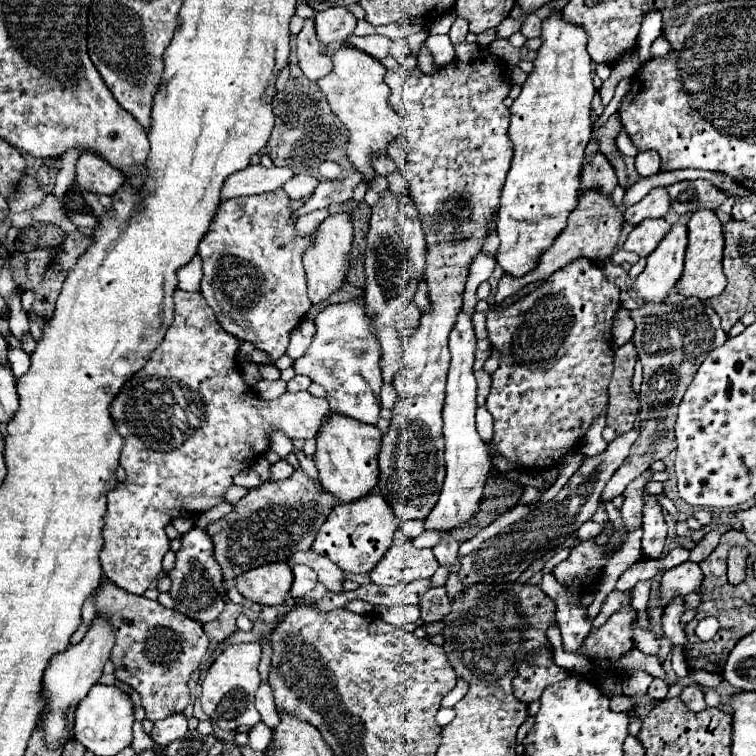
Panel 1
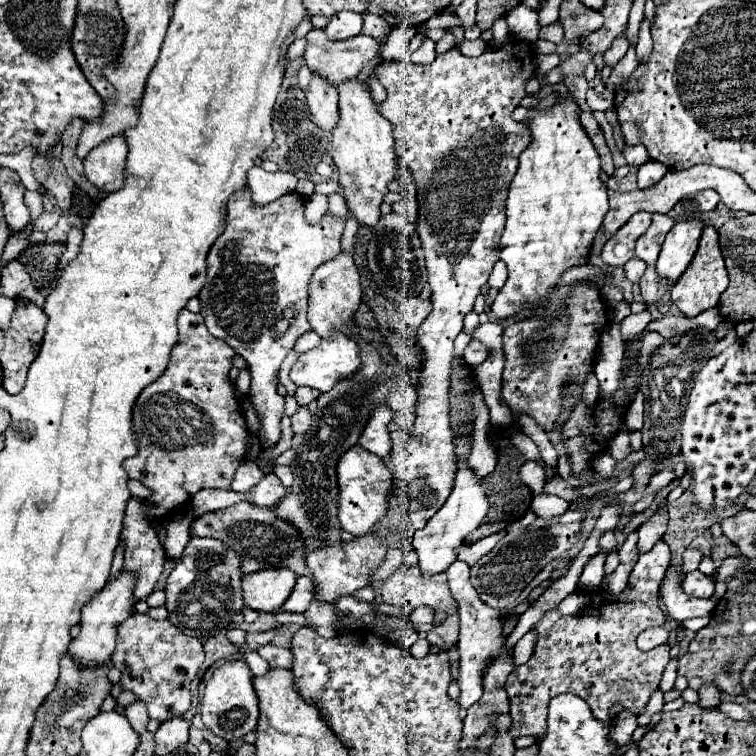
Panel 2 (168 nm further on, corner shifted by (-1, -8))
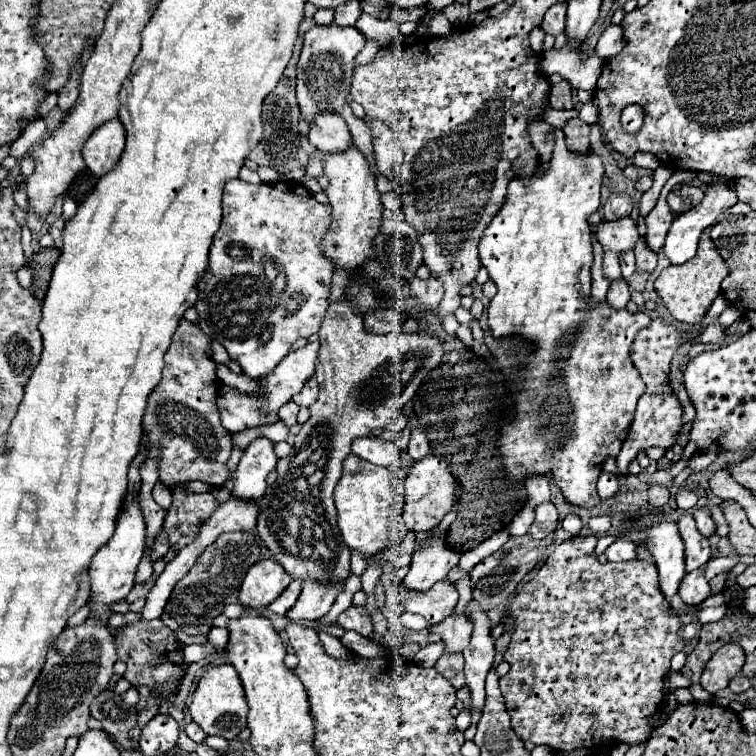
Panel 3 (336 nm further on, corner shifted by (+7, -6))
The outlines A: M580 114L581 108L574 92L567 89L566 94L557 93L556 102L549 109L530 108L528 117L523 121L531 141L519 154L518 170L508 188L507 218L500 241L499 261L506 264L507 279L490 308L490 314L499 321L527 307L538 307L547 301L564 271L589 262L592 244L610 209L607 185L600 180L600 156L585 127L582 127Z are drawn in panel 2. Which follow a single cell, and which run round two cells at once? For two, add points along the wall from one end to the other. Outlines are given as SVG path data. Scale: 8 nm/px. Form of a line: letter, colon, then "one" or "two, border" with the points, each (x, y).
A: one

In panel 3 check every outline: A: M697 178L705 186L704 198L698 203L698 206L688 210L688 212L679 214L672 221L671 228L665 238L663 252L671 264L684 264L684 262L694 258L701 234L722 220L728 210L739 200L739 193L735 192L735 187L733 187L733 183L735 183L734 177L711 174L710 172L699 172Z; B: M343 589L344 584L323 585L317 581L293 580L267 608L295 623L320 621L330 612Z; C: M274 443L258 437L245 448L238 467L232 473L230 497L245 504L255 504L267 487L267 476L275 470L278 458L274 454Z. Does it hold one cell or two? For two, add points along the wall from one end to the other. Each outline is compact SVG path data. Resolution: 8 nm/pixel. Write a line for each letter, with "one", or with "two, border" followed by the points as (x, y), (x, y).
A: one
B: two, border (301, 581), (299, 595), (291, 608), (284, 614)
C: one

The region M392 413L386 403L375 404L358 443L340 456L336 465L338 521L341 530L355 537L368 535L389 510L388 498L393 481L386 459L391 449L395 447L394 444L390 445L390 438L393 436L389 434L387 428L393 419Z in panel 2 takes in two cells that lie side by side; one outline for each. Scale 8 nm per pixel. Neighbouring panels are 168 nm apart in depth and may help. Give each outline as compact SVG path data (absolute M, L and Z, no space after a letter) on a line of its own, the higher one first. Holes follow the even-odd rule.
M386 403L375 404L357 443L385 460L391 449L395 447L394 444L390 445L390 438L393 436L389 434L387 428L393 419L392 413Z
M356 443L340 456L336 465L336 476L337 517L341 530L355 537L368 535L389 510L388 498L393 481L388 462Z

